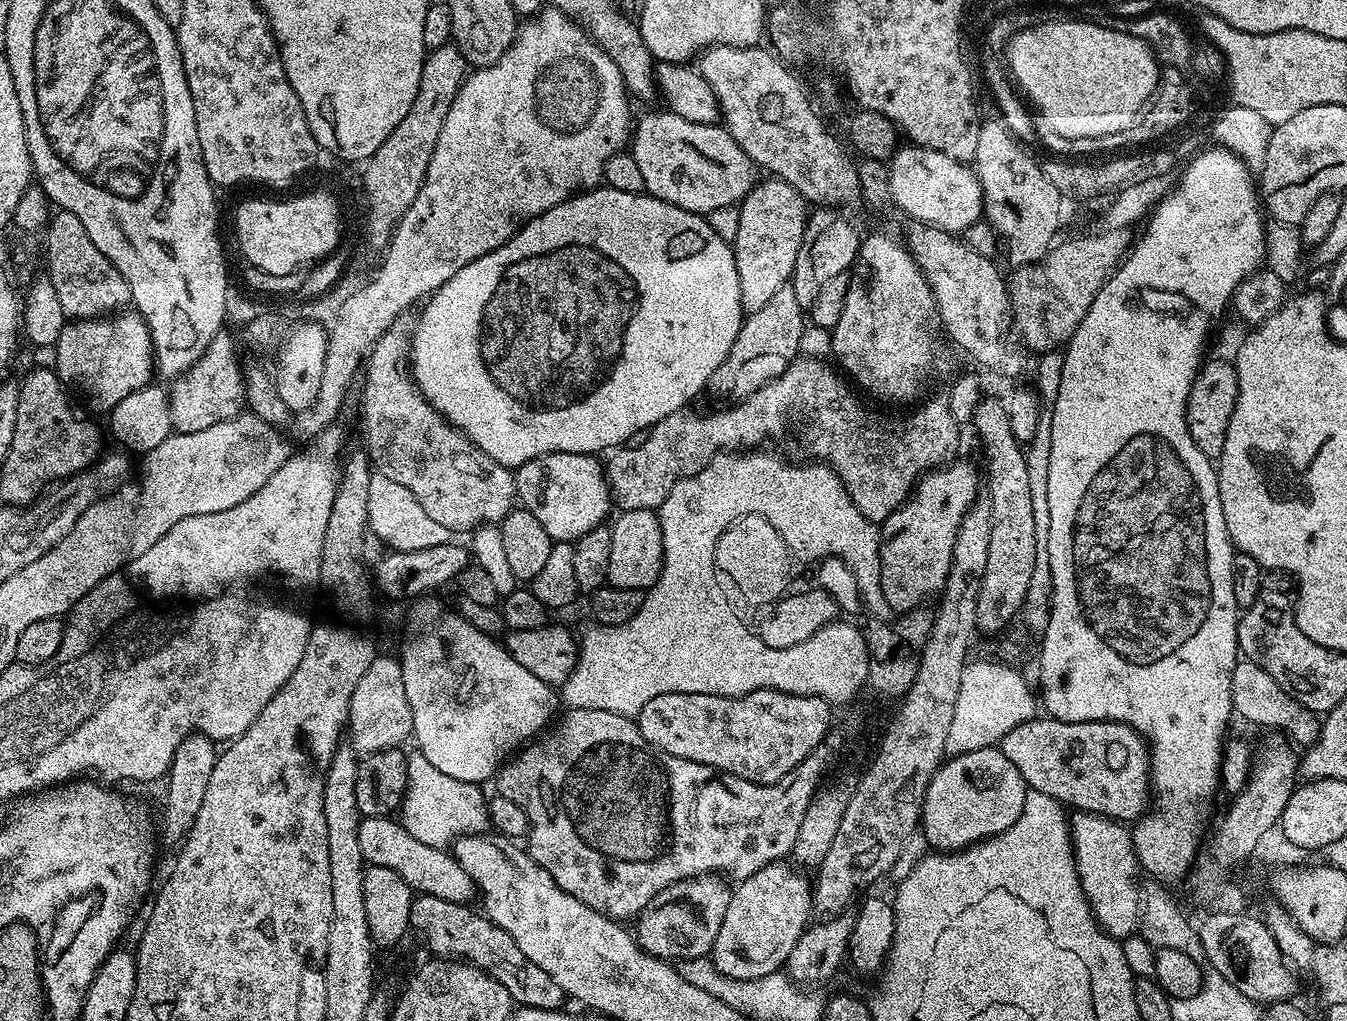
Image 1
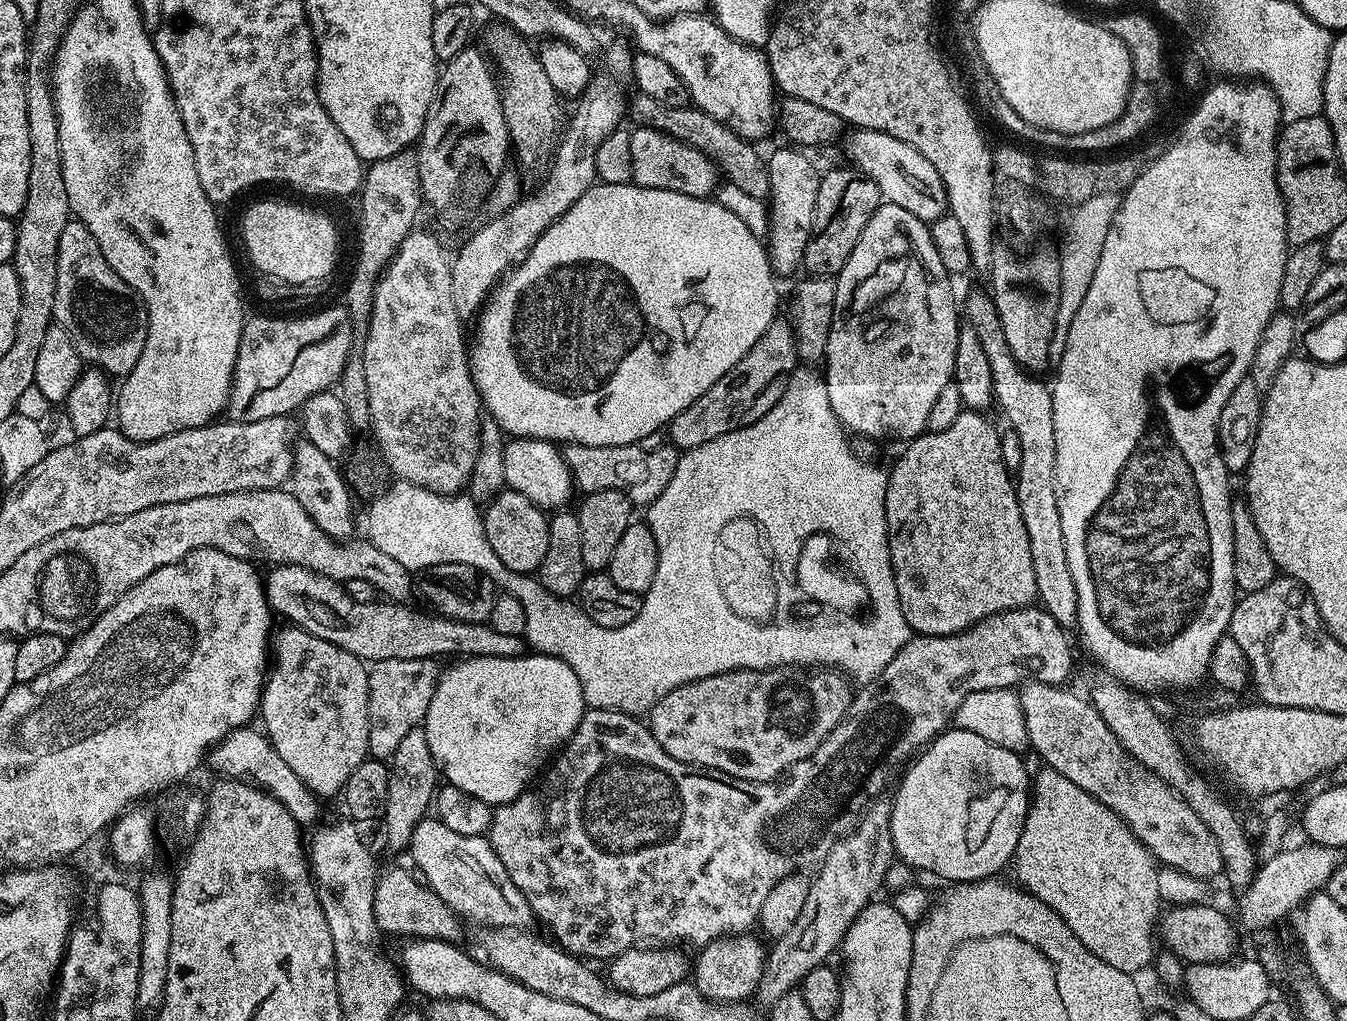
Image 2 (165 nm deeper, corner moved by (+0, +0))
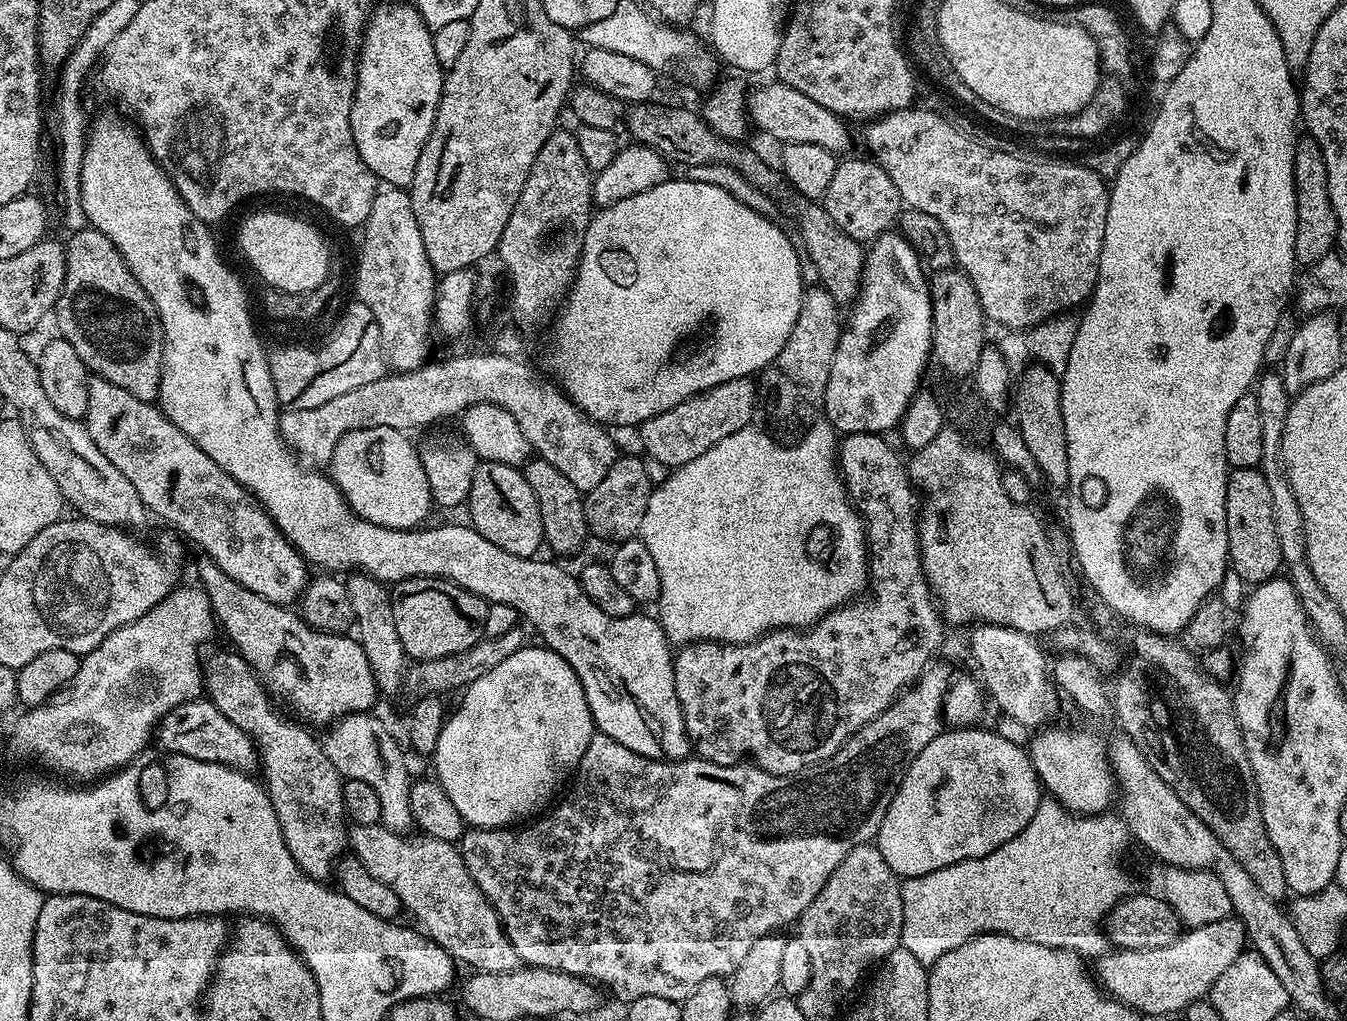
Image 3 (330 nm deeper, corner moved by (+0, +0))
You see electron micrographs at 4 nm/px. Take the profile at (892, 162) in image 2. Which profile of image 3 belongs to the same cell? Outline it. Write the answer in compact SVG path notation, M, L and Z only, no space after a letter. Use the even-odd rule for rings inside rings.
M779 82L764 84L761 88L751 89L748 98L748 119L751 127L768 136L780 140L781 145L794 142L810 142L812 146L826 146L826 150L837 154L844 154L852 136L848 133L845 117L835 116L826 106L818 106L806 94L794 90L790 86Z

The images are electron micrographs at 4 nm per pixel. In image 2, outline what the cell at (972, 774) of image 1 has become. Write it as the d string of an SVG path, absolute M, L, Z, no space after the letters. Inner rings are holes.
M957 726L949 727L940 733L927 748L923 749L907 765L906 771L899 777L895 785L896 797L891 797L892 817L890 818L890 834L892 835L892 851L901 861L908 864L913 870L929 872L932 876L941 876L944 880L952 880L953 885L972 884L975 880L991 880L1003 868L1009 867L1010 861L1015 857L1016 847L1020 841L1020 835L1026 822L1026 814L1030 803L1030 772L1024 769L1024 764L1020 761L1022 758L1019 751L1004 749L1002 746L994 745L982 738L981 734L971 733L970 730L962 729Z

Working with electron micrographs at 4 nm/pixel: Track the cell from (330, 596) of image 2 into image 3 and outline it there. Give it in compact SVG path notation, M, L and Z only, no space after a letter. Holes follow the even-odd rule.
M92 376L88 382L88 433L94 438L94 446L126 474L130 486L138 490L145 508L153 517L165 520L172 528L177 528L188 540L193 540L204 551L203 555L212 560L234 581L241 583L247 590L260 594L269 602L292 606L304 595L310 579L310 565L300 551L278 530L275 520L268 515L263 504L243 488L239 482L210 454L206 454L174 422L170 422L155 403L134 398L130 390L114 386L101 376Z

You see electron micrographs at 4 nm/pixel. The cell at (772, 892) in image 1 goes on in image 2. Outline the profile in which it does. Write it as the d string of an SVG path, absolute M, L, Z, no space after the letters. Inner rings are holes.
M752 935L725 936L723 940L715 940L699 949L700 957L694 960L694 983L711 1003L739 1004L755 993L762 978L766 944L759 935Z

